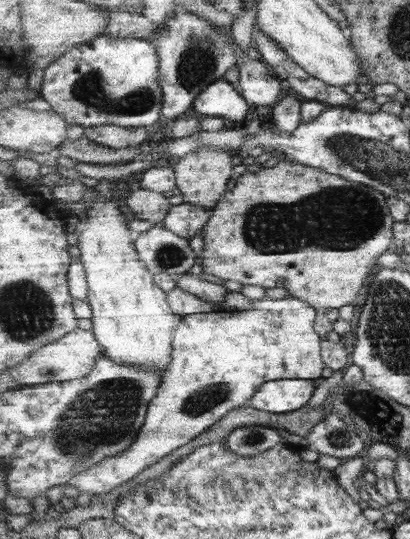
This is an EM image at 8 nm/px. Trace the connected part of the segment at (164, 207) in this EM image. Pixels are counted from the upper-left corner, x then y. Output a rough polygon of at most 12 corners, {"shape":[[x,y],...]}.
{"shape":[[139,189],[126,198],[135,219],[162,224],[170,198]]}

